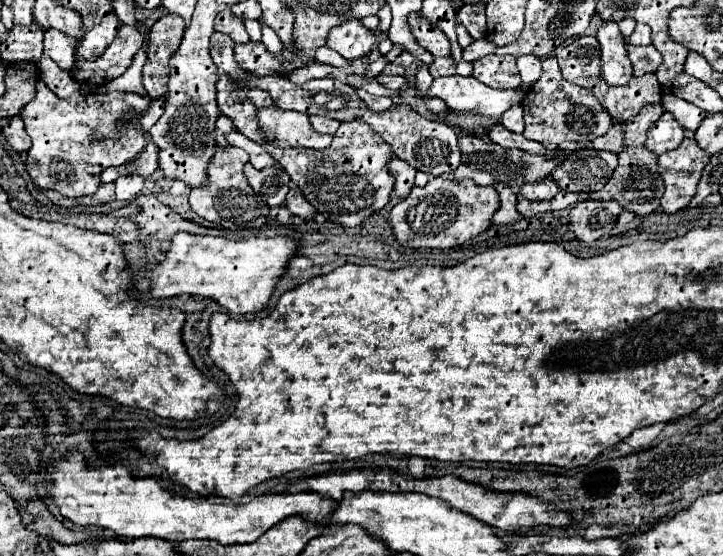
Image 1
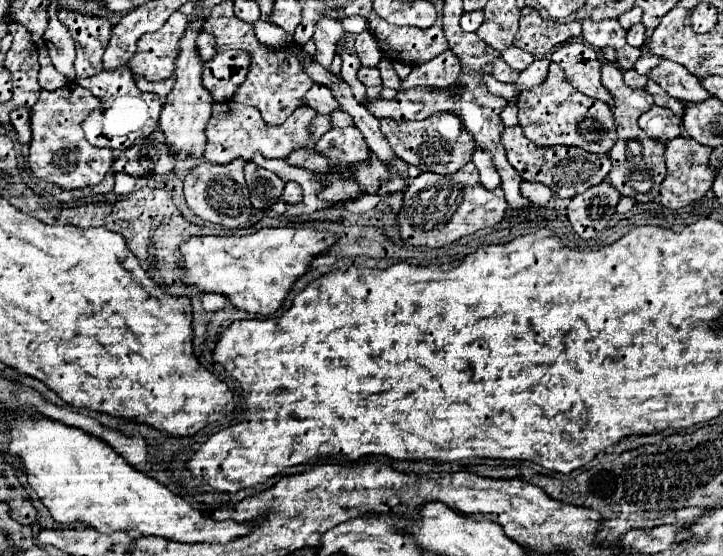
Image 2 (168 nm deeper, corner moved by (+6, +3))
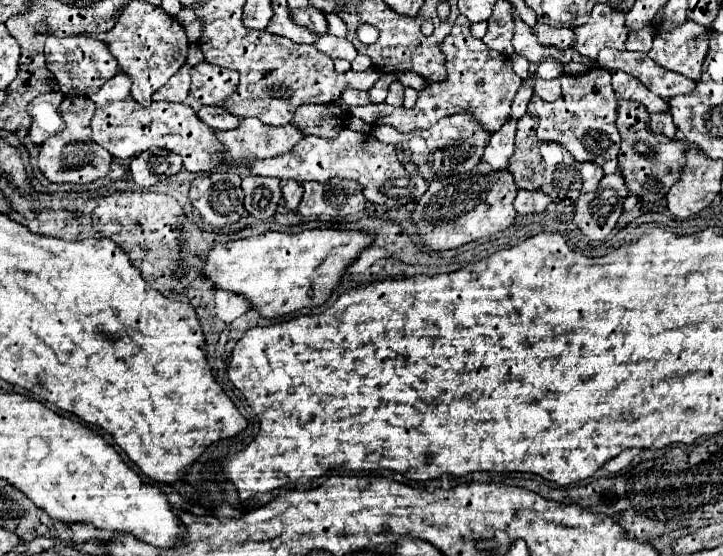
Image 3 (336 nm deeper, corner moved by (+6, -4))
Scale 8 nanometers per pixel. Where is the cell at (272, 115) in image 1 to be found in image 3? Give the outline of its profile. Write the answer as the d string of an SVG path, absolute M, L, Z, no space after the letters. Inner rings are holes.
M251 117L241 119L241 127L235 127L233 131L213 131L213 133L217 135L217 141L223 145L221 159L229 167L249 165L249 163L255 163L261 159L271 159L271 157L283 155L285 151L291 151L303 137L301 131L297 127L293 127L291 123L283 125L283 127L269 127L269 125L261 123L259 119L251 119Z

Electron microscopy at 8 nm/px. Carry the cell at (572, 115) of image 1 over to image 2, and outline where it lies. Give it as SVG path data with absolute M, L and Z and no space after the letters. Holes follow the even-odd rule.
M559 64L549 66L549 76L543 84L523 90L517 96L519 126L525 136L539 146L577 146L593 154L607 154L615 144L615 124L611 106L575 90Z

